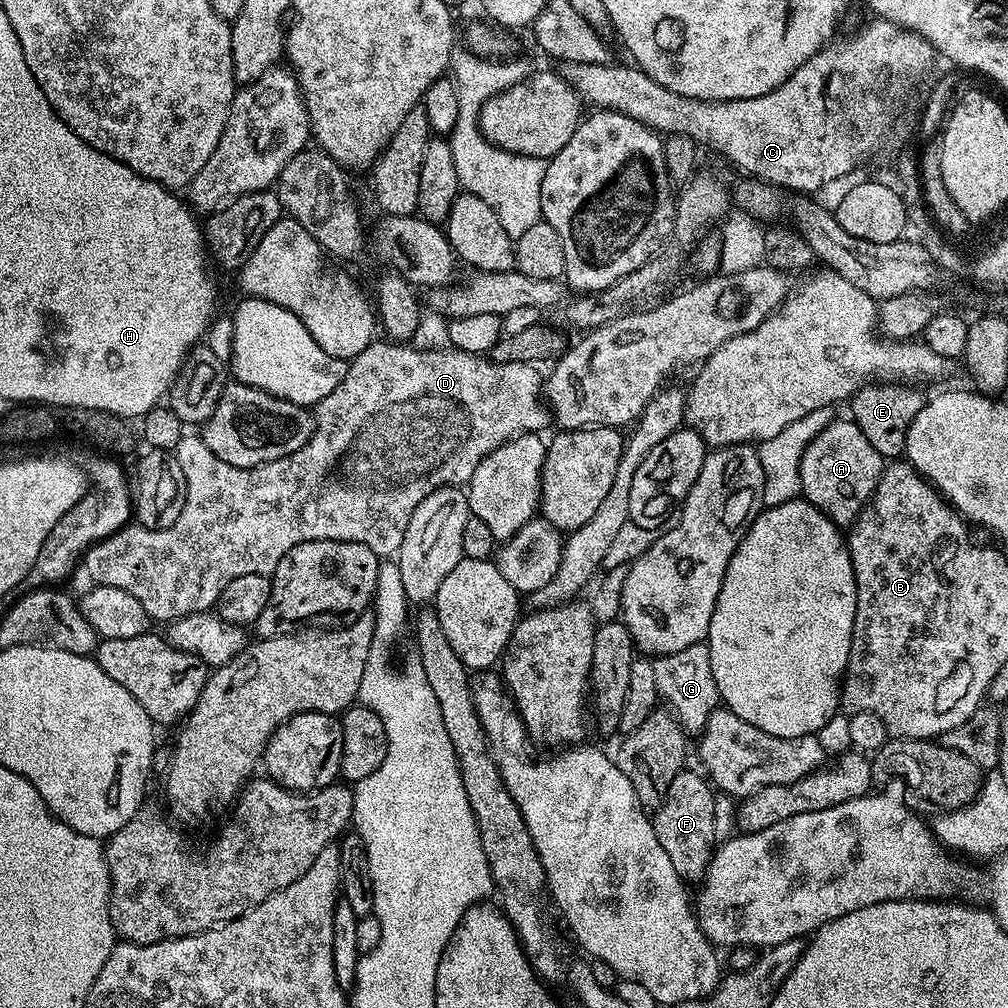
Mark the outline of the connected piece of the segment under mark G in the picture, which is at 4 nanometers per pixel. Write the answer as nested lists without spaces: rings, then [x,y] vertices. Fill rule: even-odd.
[[[707,643],[695,644],[669,656],[655,657],[652,665],[661,701],[667,705],[685,733],[702,733],[710,714],[718,707],[718,686],[714,682],[714,670],[710,670]]]

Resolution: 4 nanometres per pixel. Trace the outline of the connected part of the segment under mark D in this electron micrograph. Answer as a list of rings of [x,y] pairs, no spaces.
[[[373,342],[370,346],[366,346],[366,350],[362,350],[362,354],[358,354],[350,361],[346,374],[342,378],[342,382],[338,384],[336,389],[330,394],[326,394],[326,398],[322,398],[314,406],[314,415],[316,417],[316,429],[310,438],[310,442],[306,442],[306,446],[302,446],[302,450],[298,450],[294,454],[290,454],[286,458],[278,458],[274,462],[266,462],[260,464],[256,468],[239,468],[238,466],[230,466],[226,462],[222,462],[222,458],[218,458],[214,454],[214,450],[210,450],[210,446],[206,446],[206,442],[199,435],[192,436],[186,434],[178,442],[178,446],[174,449],[174,453],[178,460],[179,466],[182,466],[182,473],[185,474],[186,495],[185,505],[182,506],[181,513],[172,525],[166,526],[165,529],[146,529],[137,522],[129,523],[127,526],[109,536],[107,540],[98,540],[82,557],[82,568],[88,571],[88,576],[92,579],[91,583],[96,586],[114,586],[118,590],[126,590],[126,594],[134,594],[134,598],[138,598],[138,602],[142,602],[142,610],[146,610],[146,614],[153,620],[164,620],[163,622],[171,622],[180,620],[183,616],[193,616],[195,612],[207,612],[215,609],[216,599],[218,594],[222,594],[222,590],[226,590],[226,586],[230,586],[230,582],[234,582],[234,578],[243,578],[245,574],[262,574],[263,576],[271,576],[272,571],[278,566],[278,562],[282,562],[282,558],[290,551],[294,550],[294,546],[298,546],[302,542],[314,542],[315,540],[345,540],[346,542],[362,542],[366,546],[370,546],[370,550],[374,550],[374,554],[381,558],[392,558],[397,555],[402,546],[402,538],[406,534],[406,526],[410,526],[410,514],[414,514],[414,510],[418,506],[418,502],[422,502],[422,498],[429,496],[436,488],[446,488],[449,486],[464,486],[467,485],[468,480],[474,474],[474,470],[478,470],[478,462],[482,462],[482,458],[487,452],[492,452],[498,445],[504,444],[512,437],[520,435],[521,432],[535,432],[537,434],[543,433],[543,428],[550,424],[550,412],[544,404],[540,401],[540,392],[542,396],[542,372],[540,372],[535,363],[518,362],[496,362],[489,359],[487,355],[477,354],[475,352],[463,352],[458,348],[451,346],[443,346],[444,348],[436,348],[433,352],[419,352],[416,348],[408,348],[412,346],[405,346],[400,342],[387,342],[388,344],[380,344],[380,342]]]

